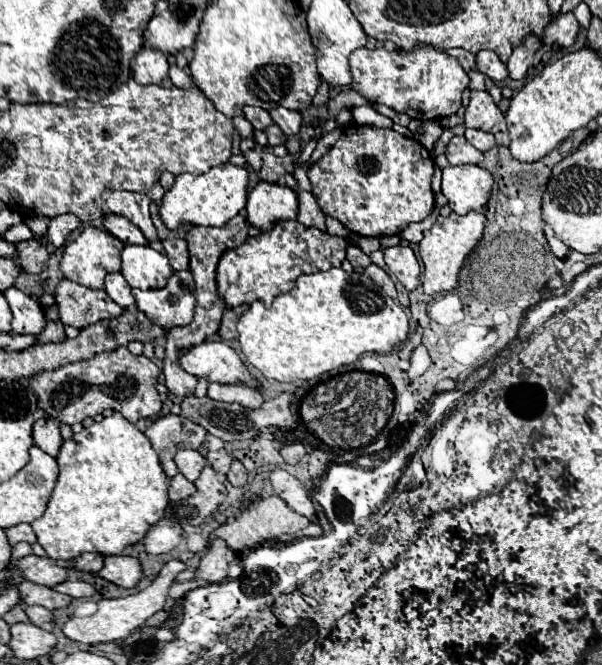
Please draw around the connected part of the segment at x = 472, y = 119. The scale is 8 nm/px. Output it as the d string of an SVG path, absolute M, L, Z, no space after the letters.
M487 90L471 92L471 102L465 108L465 128L475 128L483 130L489 134L497 132L507 132L505 116L497 108L497 104L491 100Z

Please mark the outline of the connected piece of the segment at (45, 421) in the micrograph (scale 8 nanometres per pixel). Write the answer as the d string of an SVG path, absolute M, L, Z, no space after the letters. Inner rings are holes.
M37 418L33 424L31 436L33 436L35 446L39 446L43 452L47 452L51 456L57 456L59 446L63 444L59 428L51 418Z

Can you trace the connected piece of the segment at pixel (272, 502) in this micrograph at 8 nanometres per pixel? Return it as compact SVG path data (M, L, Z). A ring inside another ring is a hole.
M263 496L263 498L255 498L251 502L251 506L243 512L243 516L237 520L235 526L219 526L213 532L213 538L223 538L233 552L241 552L241 550L261 544L265 540L275 540L281 534L291 534L291 532L303 530L307 524L309 524L309 520L303 518L301 514L295 514L279 496Z

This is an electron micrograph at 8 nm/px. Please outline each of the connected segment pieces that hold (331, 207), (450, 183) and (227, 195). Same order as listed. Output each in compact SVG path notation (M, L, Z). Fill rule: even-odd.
M347 126L341 132L341 138L335 146L307 170L313 192L321 210L333 218L337 218L349 232L359 236L393 236L401 234L401 230L411 222L421 222L429 216L433 208L433 178L435 162L425 146L421 146L413 138L405 138L389 128L373 128L373 126Z
M447 166L443 168L443 196L455 214L481 210L491 194L493 176L479 166Z
M225 162L207 174L181 174L159 202L159 218L169 230L179 226L225 226L247 204L247 170Z

